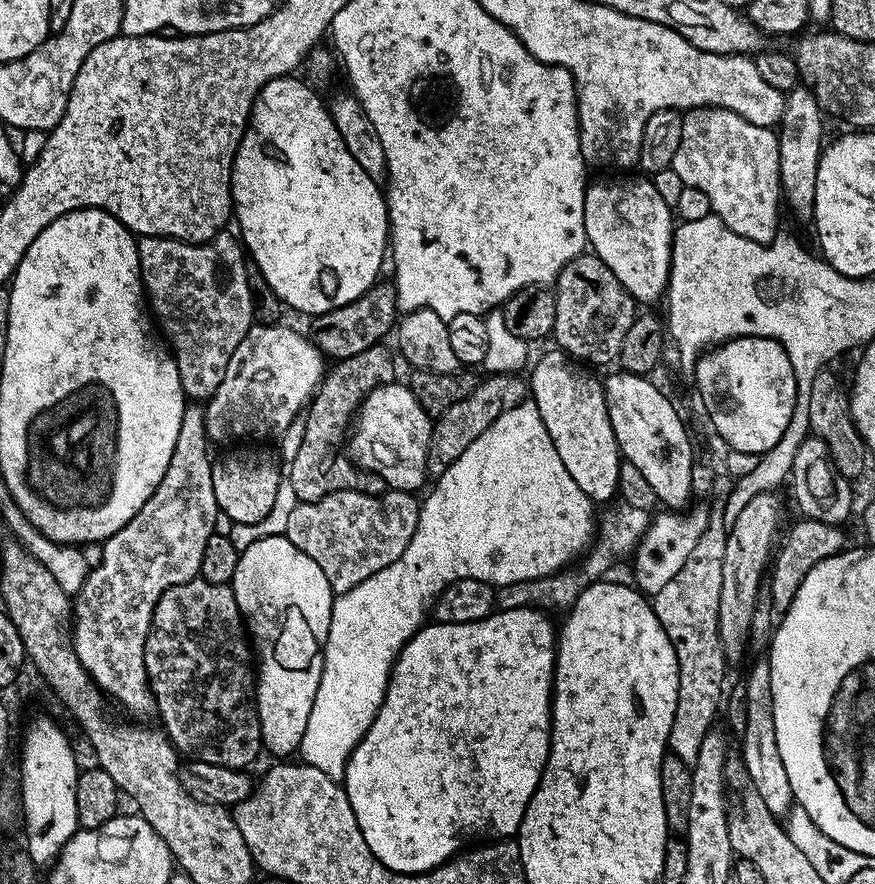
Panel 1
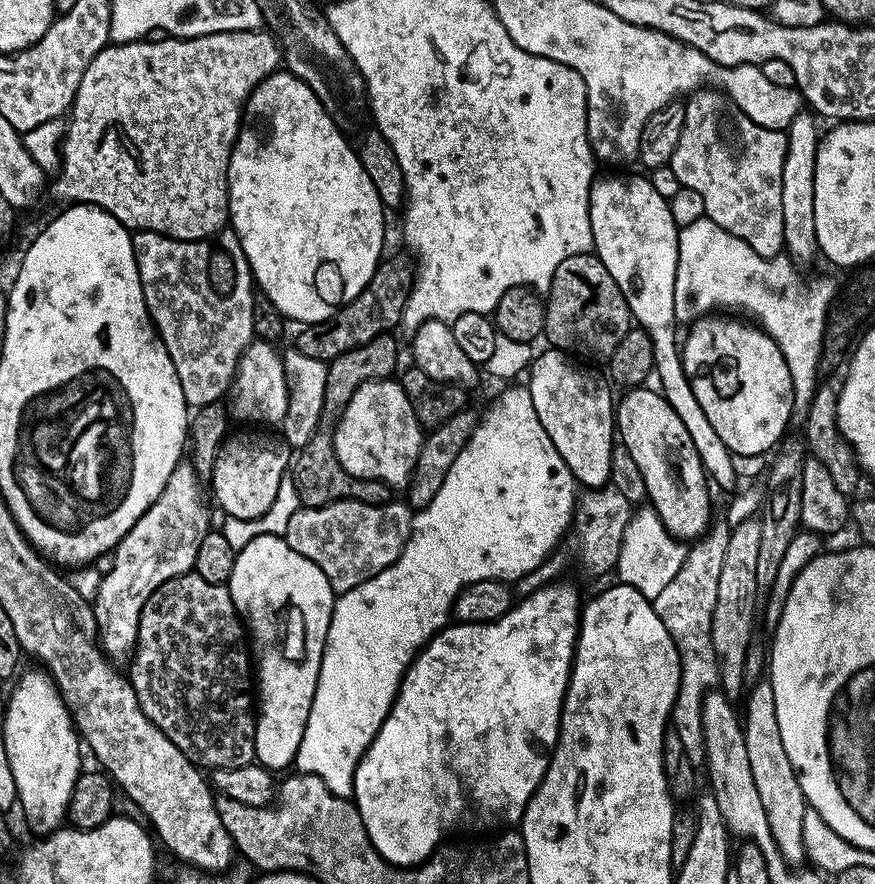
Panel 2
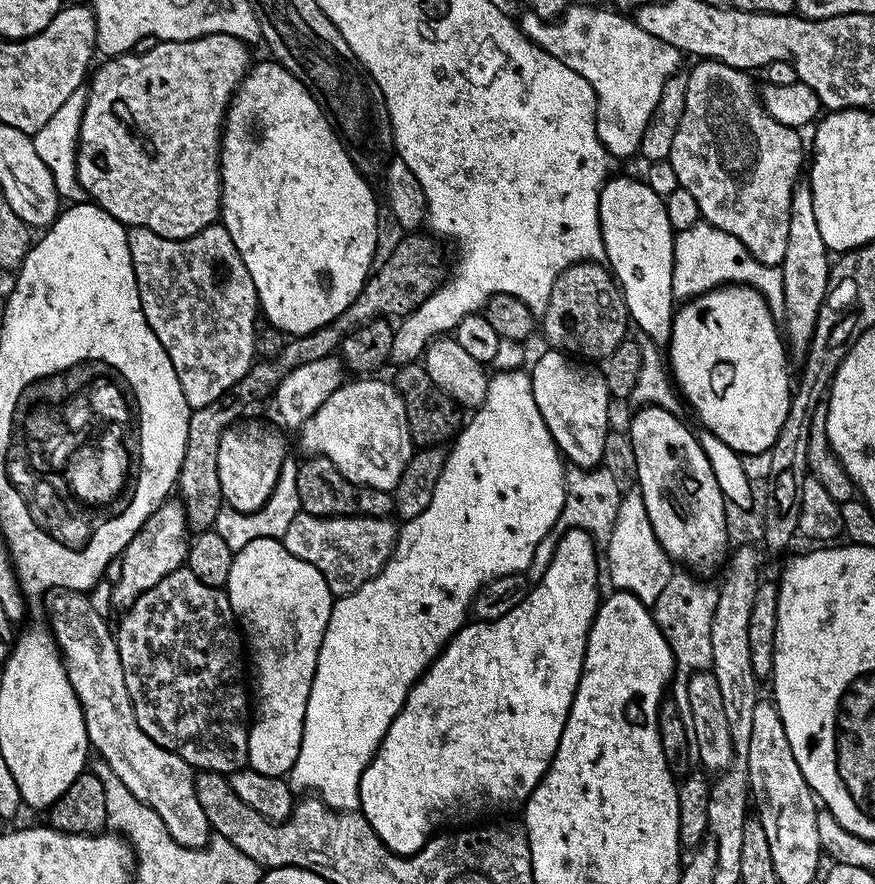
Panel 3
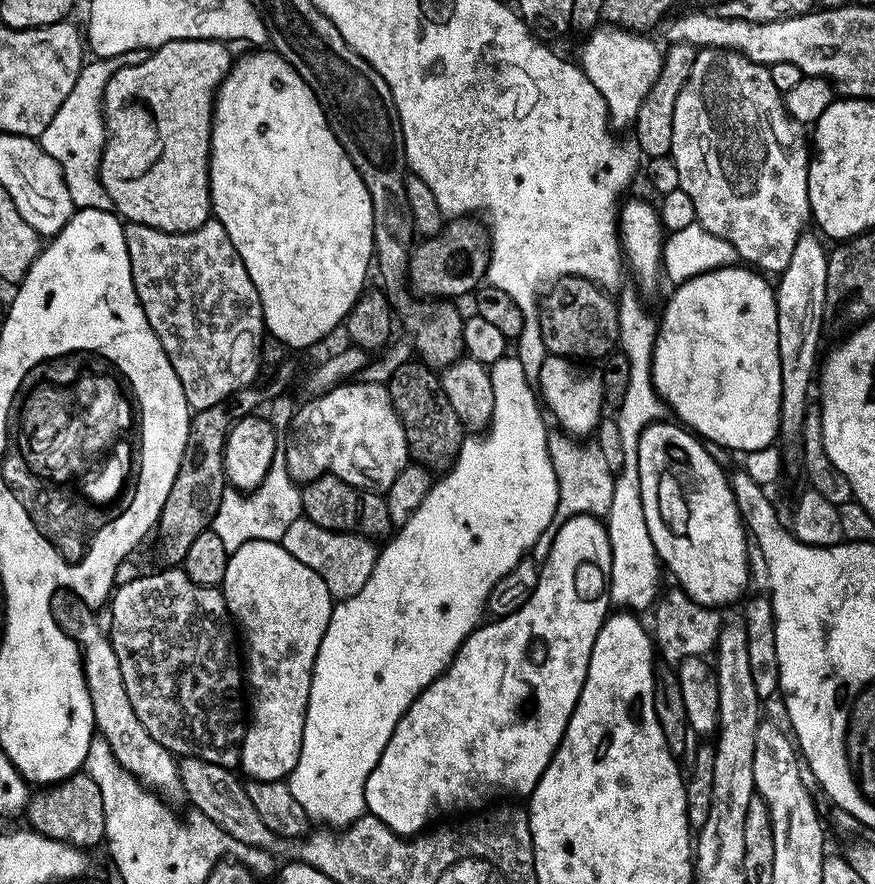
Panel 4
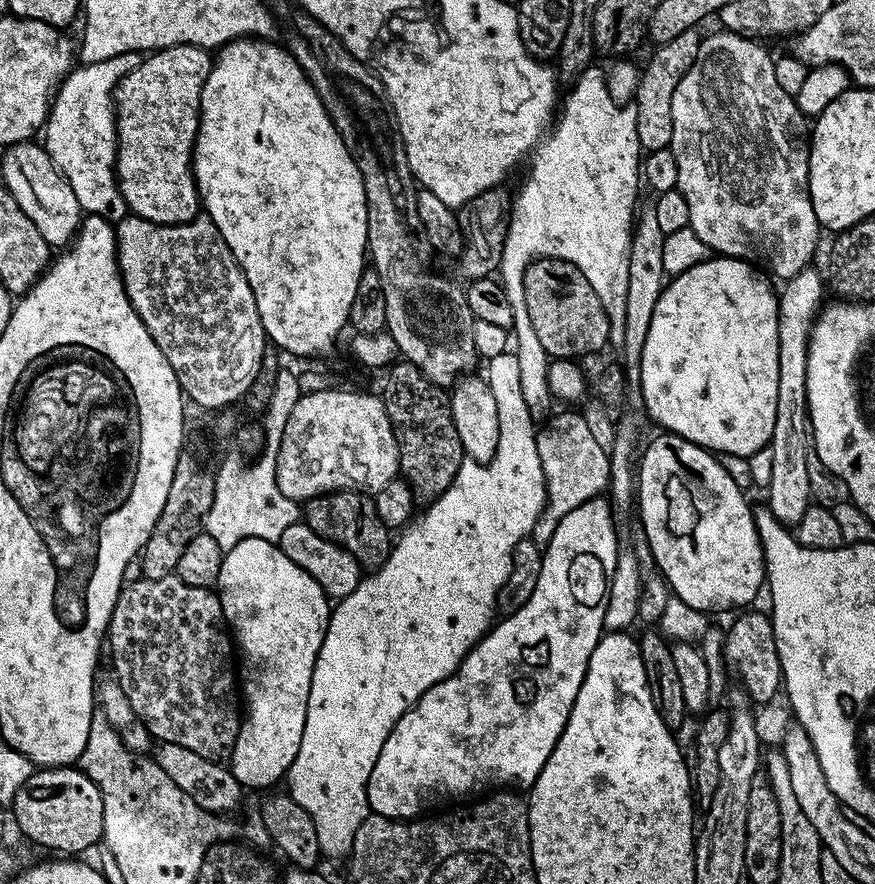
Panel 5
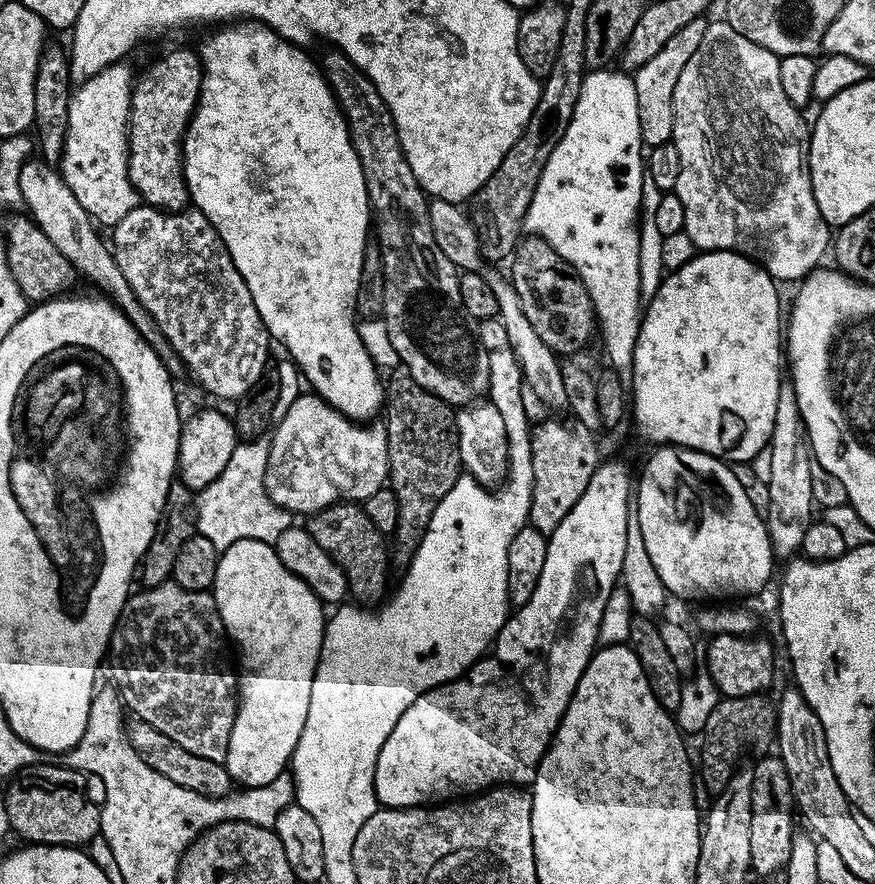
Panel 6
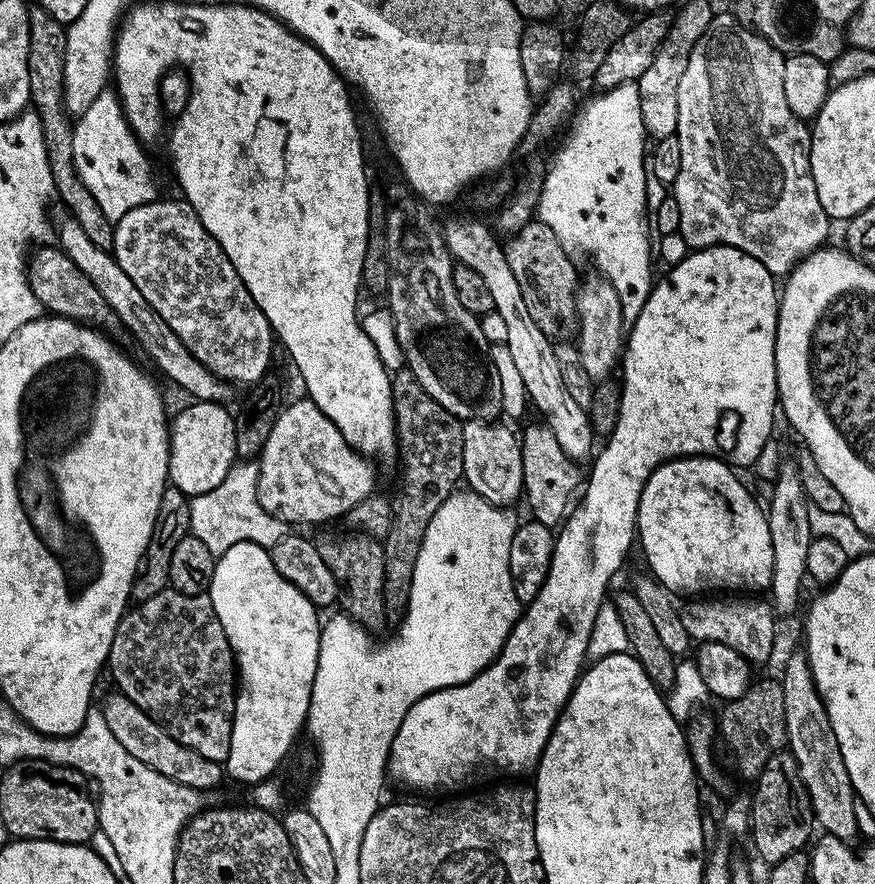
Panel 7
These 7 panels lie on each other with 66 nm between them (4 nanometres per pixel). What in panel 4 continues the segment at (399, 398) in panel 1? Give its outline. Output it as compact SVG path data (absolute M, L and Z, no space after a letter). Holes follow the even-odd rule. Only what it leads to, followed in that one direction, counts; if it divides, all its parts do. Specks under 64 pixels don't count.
M340 382L335 388L331 388L328 392L323 392L321 396L312 396L304 405L295 409L291 424L286 429L288 441L283 441L282 451L286 458L286 466L290 470L292 479L297 482L307 482L316 480L319 476L334 475L342 478L347 484L361 490L386 490L390 486L390 482L394 482L394 478L398 478L398 474L403 470L405 464L409 463L408 443L406 442L406 434L402 430L402 422L398 418L398 414L394 410L394 406L390 402L390 394L387 387L383 384L357 384L355 382Z

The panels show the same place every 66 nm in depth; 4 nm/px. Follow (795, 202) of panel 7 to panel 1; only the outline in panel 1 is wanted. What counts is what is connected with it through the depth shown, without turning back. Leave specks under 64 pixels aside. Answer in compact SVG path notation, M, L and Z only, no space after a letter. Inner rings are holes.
M689 108L683 117L682 142L678 142L678 154L674 154L671 167L678 172L684 186L702 190L710 198L712 215L734 230L734 234L742 234L750 242L772 243L778 235L776 227L780 224L779 203L782 202L777 133L771 128L754 126L754 122L746 122L746 118L725 108Z

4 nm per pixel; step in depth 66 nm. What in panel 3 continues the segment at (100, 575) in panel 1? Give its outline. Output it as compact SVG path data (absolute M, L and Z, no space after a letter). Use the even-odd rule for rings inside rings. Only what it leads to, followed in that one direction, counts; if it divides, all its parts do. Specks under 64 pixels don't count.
M169 498L161 504L154 514L140 527L138 534L124 547L118 560L120 577L112 588L112 600L119 606L132 604L139 596L166 578L174 570L185 567L188 559L188 545L190 543L190 529L188 519L184 513L184 506L179 499Z

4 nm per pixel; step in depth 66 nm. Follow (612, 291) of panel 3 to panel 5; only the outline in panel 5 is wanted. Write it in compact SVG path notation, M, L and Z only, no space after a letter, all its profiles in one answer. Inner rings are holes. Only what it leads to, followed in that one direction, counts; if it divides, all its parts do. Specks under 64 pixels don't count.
M551 258L532 261L524 272L524 301L530 326L534 326L542 350L552 360L576 360L609 347L610 322L606 310L602 310L594 286L570 262Z

